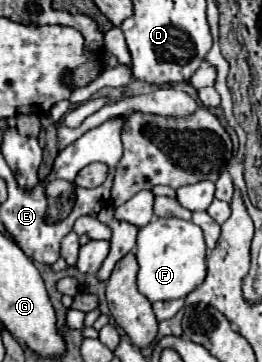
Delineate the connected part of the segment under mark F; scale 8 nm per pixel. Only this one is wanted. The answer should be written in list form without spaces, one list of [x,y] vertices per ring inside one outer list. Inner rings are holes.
[[[154,218],[150,224],[140,228],[140,232],[138,232],[138,246],[136,246],[136,258],[138,258],[138,264],[140,264],[140,270],[138,270],[138,290],[150,302],[184,298],[206,276],[206,244],[204,244],[204,236],[202,236],[202,230],[194,222],[188,222],[188,220]]]

